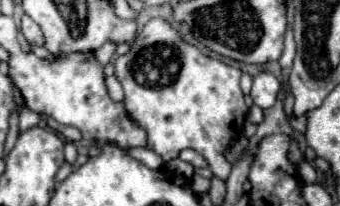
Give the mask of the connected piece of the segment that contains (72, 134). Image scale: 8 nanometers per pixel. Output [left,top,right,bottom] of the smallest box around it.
[41,115,81,141]

